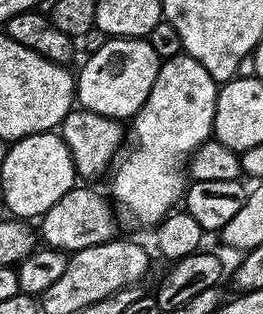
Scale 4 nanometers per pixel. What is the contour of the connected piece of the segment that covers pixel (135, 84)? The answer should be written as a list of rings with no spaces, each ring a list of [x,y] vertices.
[[[118,36],[108,38],[105,45],[83,63],[76,76],[79,107],[124,122],[135,116],[146,102],[162,61],[158,54],[154,54],[154,46],[150,46],[147,39]]]

